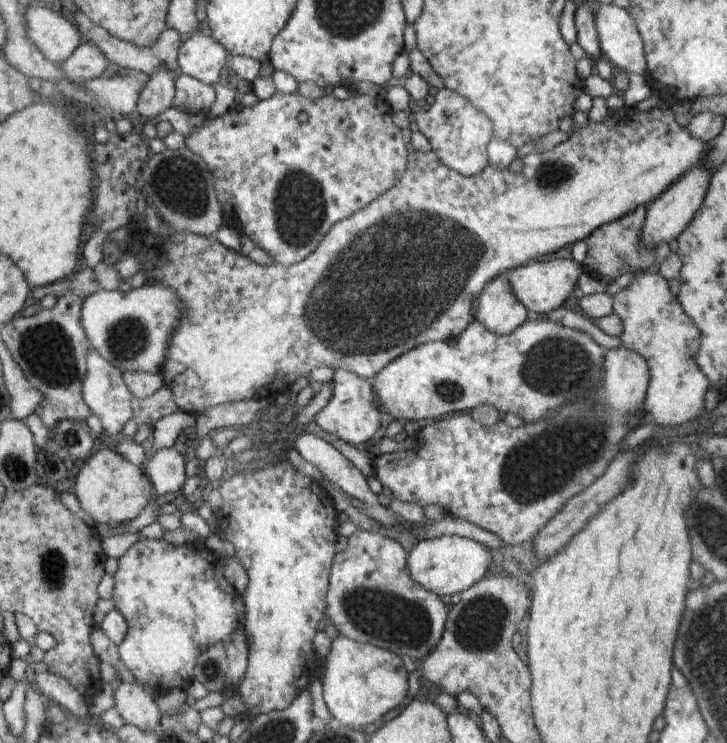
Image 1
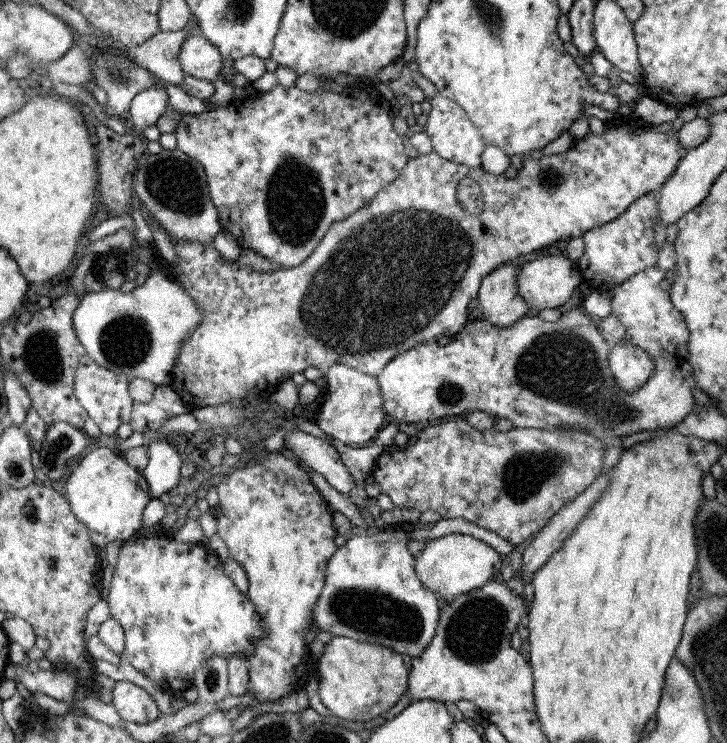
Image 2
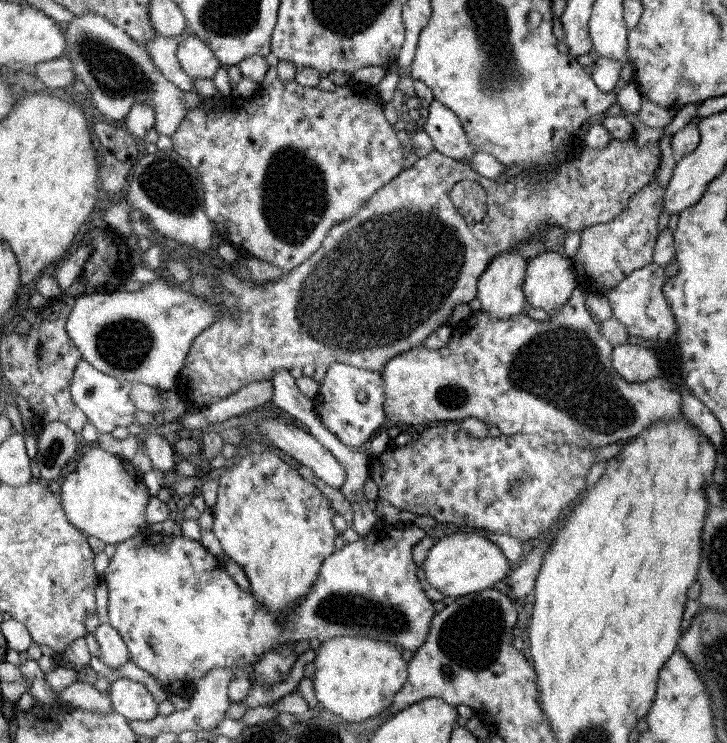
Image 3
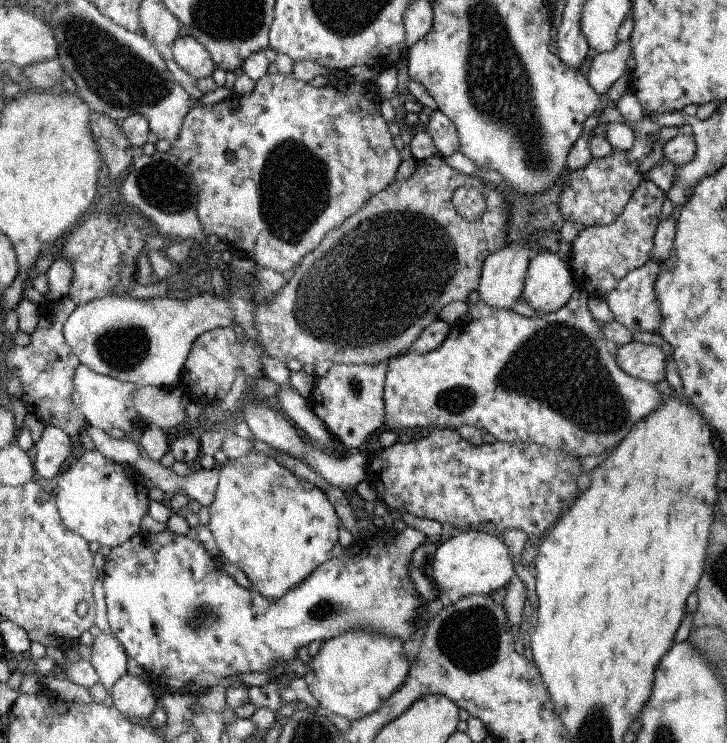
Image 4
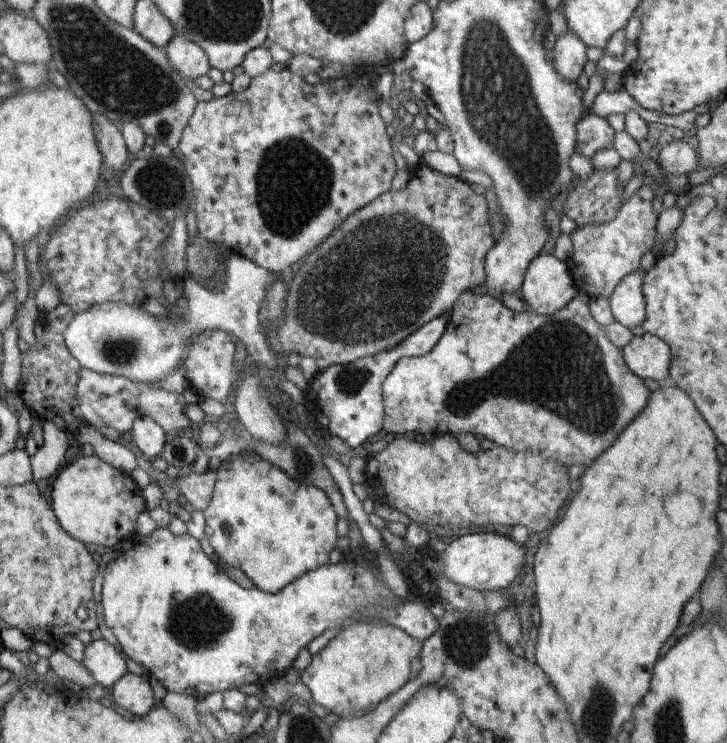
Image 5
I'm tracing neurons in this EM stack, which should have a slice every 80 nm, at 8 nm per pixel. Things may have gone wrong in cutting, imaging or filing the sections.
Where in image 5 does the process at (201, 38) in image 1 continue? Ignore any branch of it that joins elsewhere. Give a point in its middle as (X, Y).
(191, 61)

